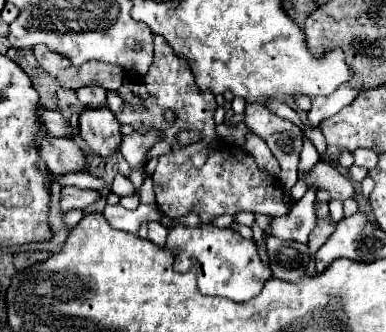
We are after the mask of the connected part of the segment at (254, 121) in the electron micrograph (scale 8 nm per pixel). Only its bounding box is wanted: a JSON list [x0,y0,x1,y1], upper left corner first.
[245,103,303,189]

